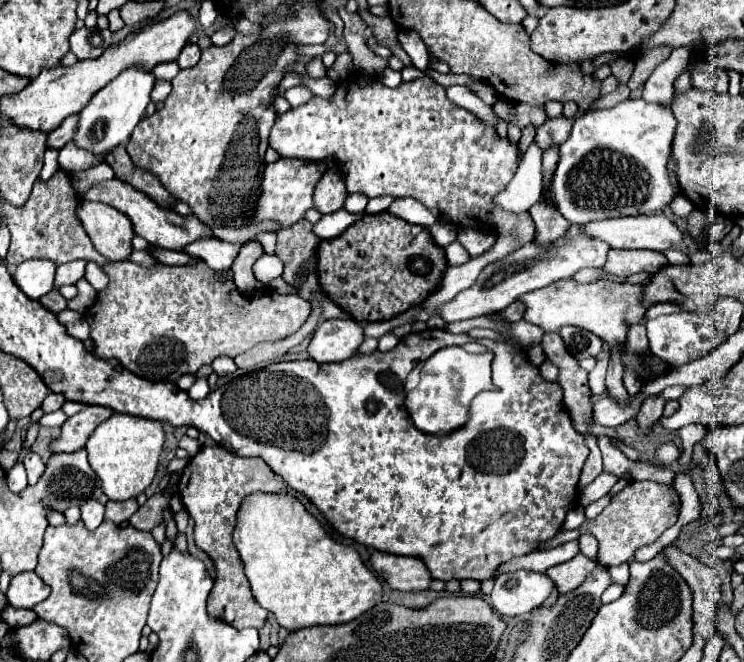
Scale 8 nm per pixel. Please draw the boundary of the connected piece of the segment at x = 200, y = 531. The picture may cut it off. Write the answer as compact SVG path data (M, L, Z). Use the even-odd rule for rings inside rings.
M220 445L214 447L202 447L196 457L190 459L186 469L180 473L178 479L178 493L180 499L194 519L194 539L196 547L202 549L216 567L216 579L214 587L208 595L208 615L214 619L222 619L224 623L244 629L244 627L254 627L262 629L268 611L262 609L254 599L250 591L250 583L244 575L242 561L238 557L238 551L232 543L232 531L236 525L236 513L242 505L242 501L256 493L256 491L266 491L266 493L282 493L288 491L286 483L266 465L264 459L260 457L238 457L230 451L226 451Z

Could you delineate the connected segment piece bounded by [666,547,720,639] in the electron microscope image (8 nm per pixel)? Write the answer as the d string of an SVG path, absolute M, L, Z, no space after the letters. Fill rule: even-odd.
M672 547L666 551L666 557L690 585L694 593L694 629L708 639L708 635L716 631L714 609L720 599L720 577L706 563Z

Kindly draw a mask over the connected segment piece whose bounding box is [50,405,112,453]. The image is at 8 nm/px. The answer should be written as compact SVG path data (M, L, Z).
M86 405L80 413L72 415L66 419L62 425L62 433L56 441L52 441L52 451L54 453L72 453L78 451L86 445L88 437L94 433L94 429L112 417L112 411L108 407L98 407L98 405Z

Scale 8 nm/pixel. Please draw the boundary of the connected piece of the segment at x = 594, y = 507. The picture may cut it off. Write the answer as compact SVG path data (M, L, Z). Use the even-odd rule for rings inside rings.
M604 495L604 497L600 497L598 501L590 503L590 505L586 507L586 519L588 519L588 521L596 519L596 517L604 511L604 507L610 503L610 499L612 499L612 495Z

